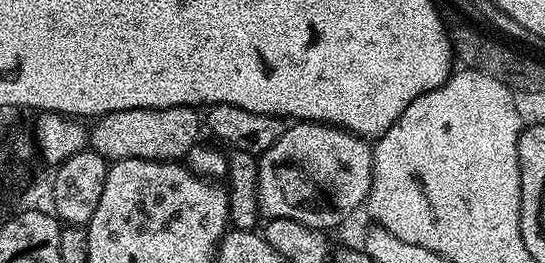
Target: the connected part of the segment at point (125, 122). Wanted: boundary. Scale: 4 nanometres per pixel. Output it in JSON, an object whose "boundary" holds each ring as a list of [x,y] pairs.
{"boundary":[[[168,106],[158,110],[131,108],[100,115],[89,130],[88,145],[110,163],[124,158],[175,162],[184,159],[185,154],[198,145],[201,130],[203,134],[202,115],[191,106]]]}

